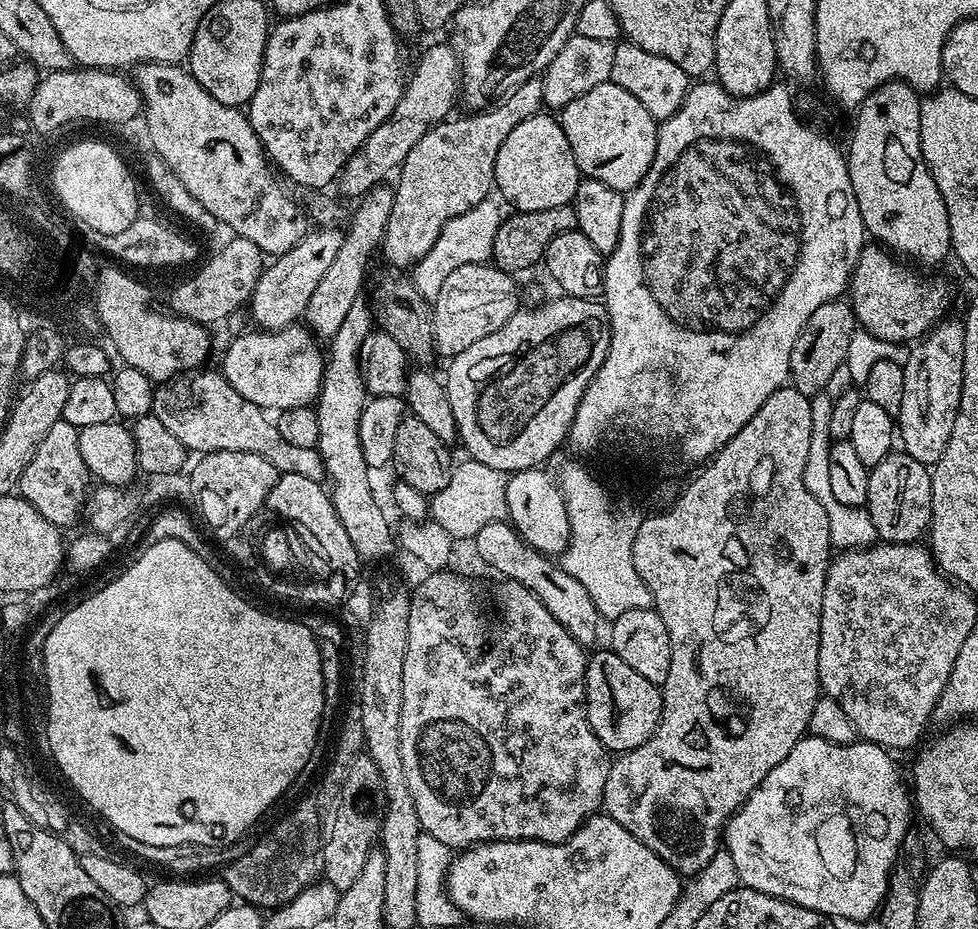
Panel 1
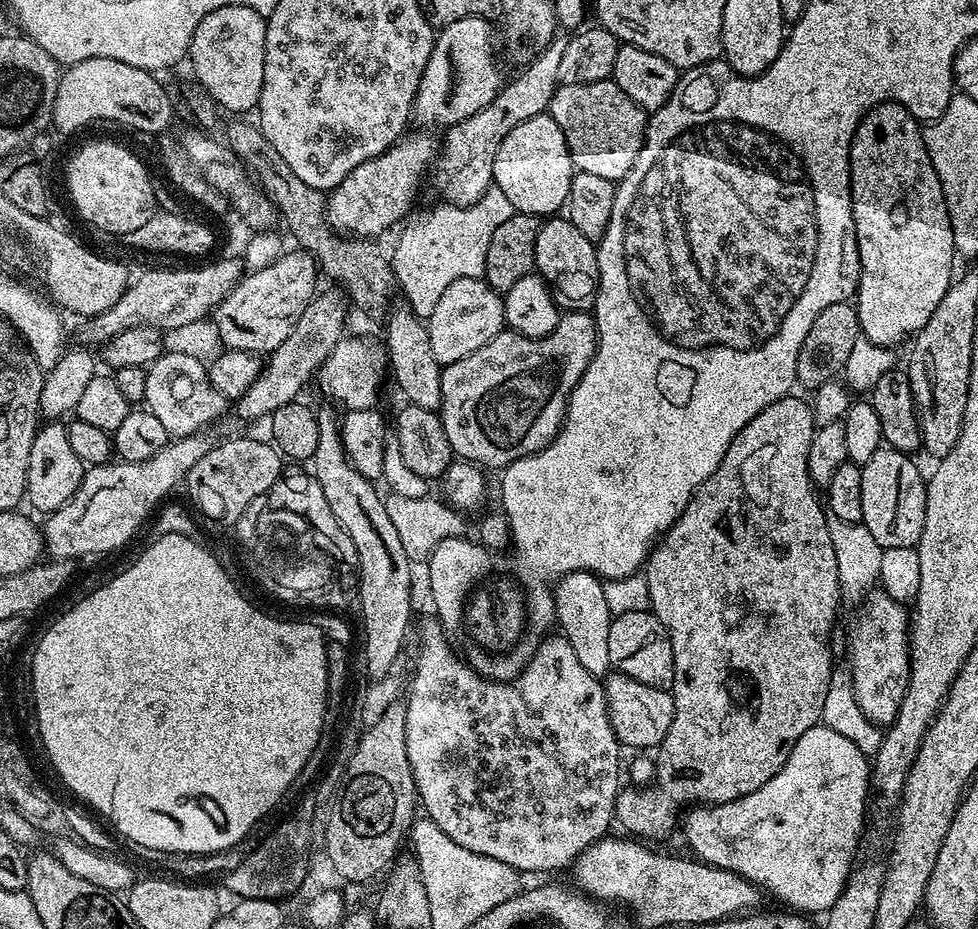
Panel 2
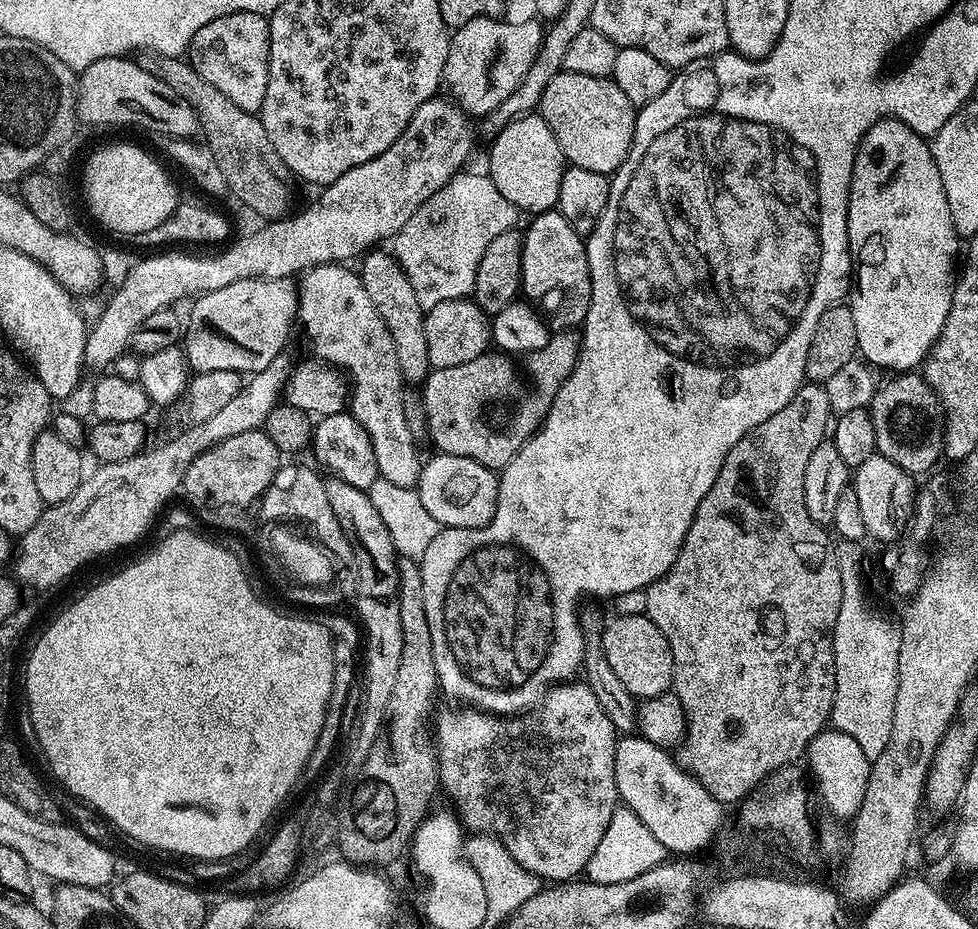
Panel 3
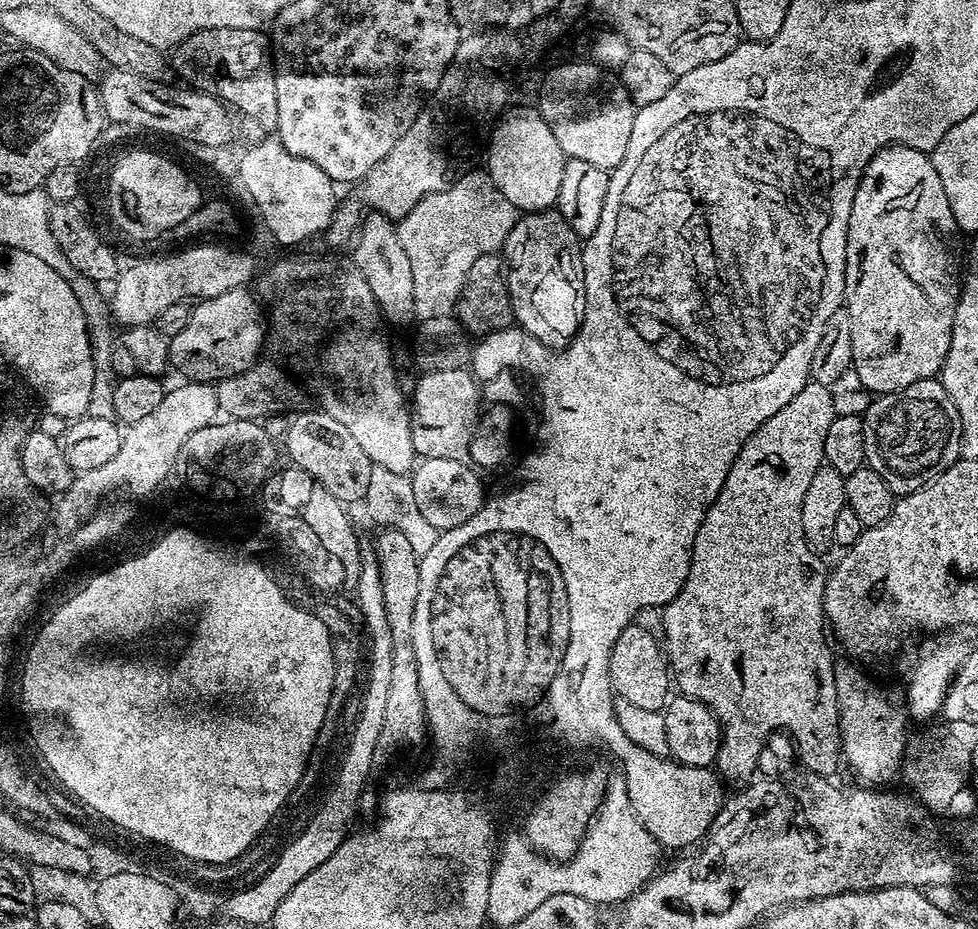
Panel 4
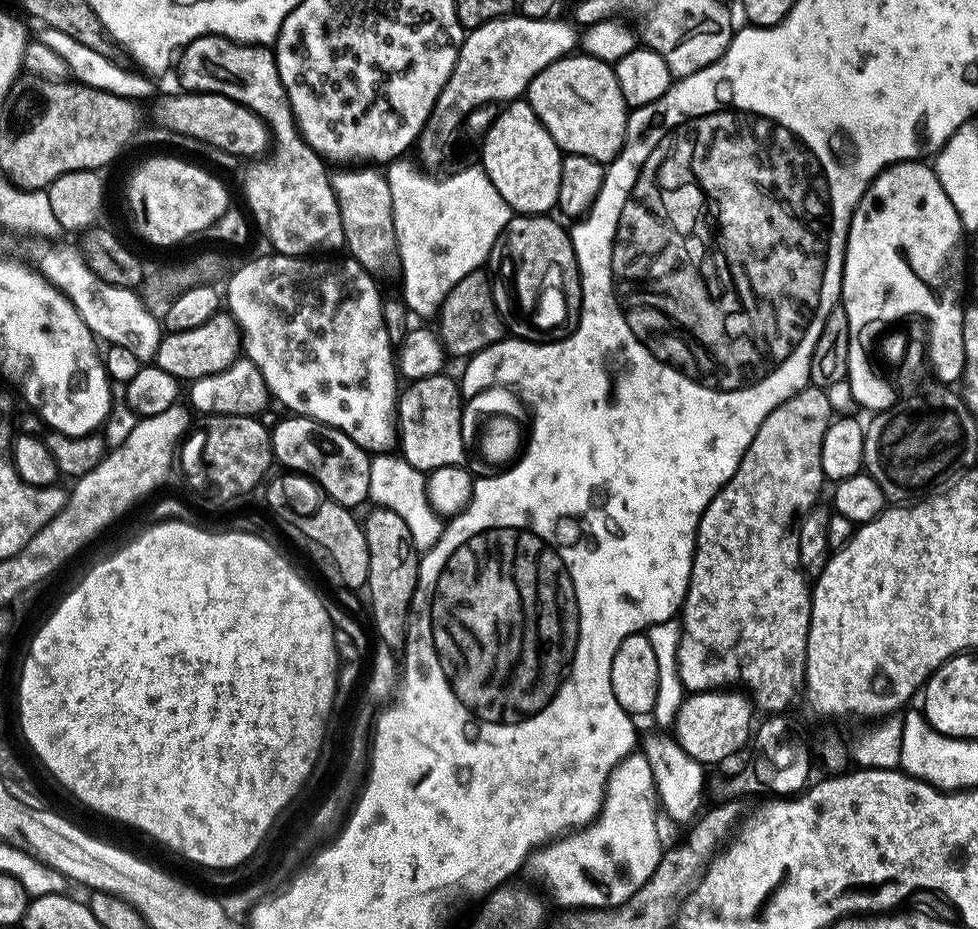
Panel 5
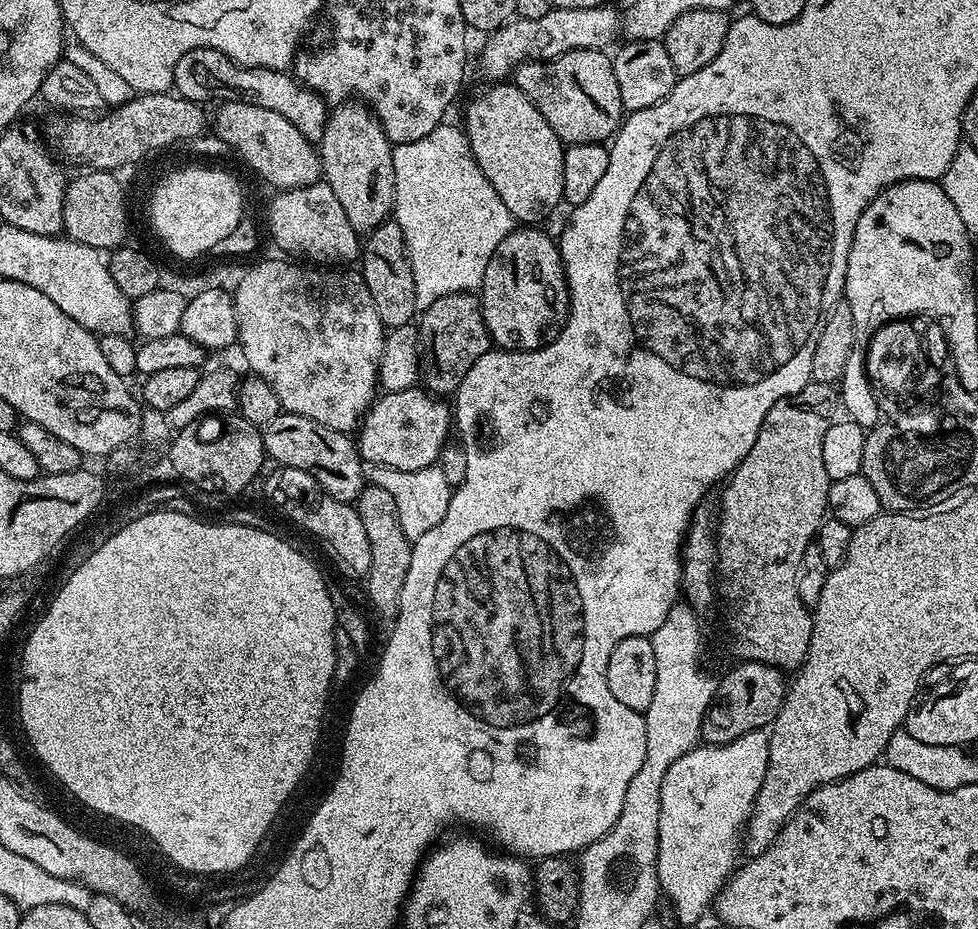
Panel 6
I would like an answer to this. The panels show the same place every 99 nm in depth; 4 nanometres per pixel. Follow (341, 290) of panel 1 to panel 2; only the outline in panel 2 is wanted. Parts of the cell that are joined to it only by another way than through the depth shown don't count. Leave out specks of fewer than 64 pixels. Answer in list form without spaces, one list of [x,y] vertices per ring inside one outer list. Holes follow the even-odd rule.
[[[322,296],[313,298],[306,310],[302,310],[302,318],[298,318],[294,330],[286,337],[286,342],[282,342],[282,346],[270,353],[258,378],[235,401],[234,412],[236,408],[242,419],[260,420],[263,416],[265,419],[271,417],[272,412],[278,410],[278,406],[293,403],[299,397],[296,395],[307,386],[308,379],[317,375],[322,362],[326,362],[334,346],[338,346],[338,342],[345,339],[345,301],[340,301],[336,296]]]

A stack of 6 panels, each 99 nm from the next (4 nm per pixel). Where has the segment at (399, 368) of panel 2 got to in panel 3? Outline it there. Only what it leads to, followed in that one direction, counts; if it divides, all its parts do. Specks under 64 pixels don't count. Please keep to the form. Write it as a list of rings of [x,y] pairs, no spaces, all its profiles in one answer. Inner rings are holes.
[[[380,250],[369,251],[359,261],[361,264],[360,268],[358,267],[358,275],[362,286],[366,286],[366,294],[370,294],[370,302],[374,302],[374,310],[378,310],[378,318],[382,318],[382,322],[386,322],[386,330],[390,330],[390,342],[394,342],[394,354],[398,354],[400,375],[409,385],[420,386],[430,371],[424,329],[426,310],[418,306],[414,286],[410,286],[410,278],[406,278],[395,255],[391,251],[378,251]]]

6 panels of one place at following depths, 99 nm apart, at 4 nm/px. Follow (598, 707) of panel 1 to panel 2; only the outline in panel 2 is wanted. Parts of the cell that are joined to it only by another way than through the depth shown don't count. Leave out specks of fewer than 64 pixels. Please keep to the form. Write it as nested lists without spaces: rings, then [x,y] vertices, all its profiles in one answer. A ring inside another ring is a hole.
[[[617,671],[603,677],[602,683],[610,726],[621,745],[625,749],[659,749],[660,743],[666,738],[666,730],[670,730],[670,722],[674,722],[671,691],[668,688],[651,688],[642,682],[634,682],[634,678]]]

